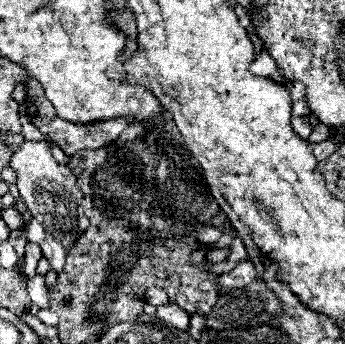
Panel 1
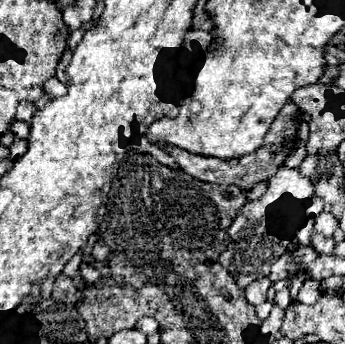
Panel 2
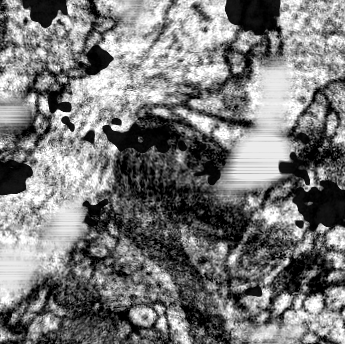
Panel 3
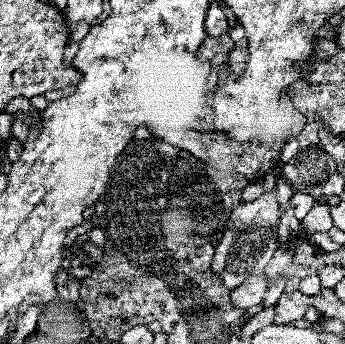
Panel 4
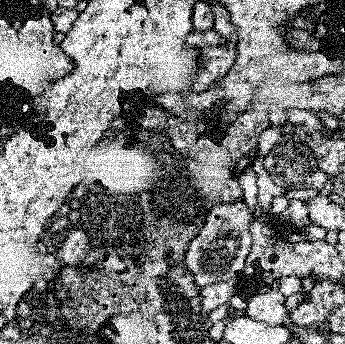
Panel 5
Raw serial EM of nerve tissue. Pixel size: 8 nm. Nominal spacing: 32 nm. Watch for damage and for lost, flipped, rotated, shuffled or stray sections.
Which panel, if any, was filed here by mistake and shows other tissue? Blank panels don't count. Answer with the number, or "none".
none

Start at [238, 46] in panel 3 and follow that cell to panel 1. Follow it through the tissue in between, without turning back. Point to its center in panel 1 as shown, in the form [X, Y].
[124, 19]

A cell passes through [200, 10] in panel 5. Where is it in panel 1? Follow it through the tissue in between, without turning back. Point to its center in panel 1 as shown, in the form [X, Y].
[118, 0]

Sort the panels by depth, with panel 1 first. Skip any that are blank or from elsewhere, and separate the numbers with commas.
1, 2, 3, 4, 5

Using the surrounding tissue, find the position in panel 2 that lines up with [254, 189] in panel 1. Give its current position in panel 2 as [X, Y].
[61, 211]

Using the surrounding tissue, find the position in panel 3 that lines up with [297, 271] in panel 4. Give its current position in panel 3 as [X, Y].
[304, 290]

